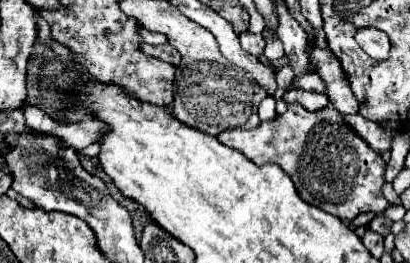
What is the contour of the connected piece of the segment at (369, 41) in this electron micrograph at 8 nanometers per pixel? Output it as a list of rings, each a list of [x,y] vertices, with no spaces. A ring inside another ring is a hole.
[[[361,28],[357,30],[355,34],[355,40],[357,44],[377,62],[381,60],[387,60],[389,58],[389,36],[383,32],[383,30],[377,30],[377,28]]]

